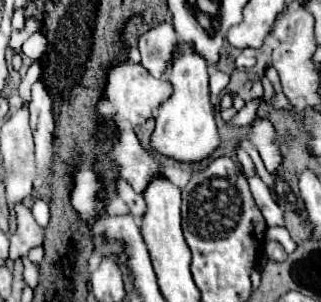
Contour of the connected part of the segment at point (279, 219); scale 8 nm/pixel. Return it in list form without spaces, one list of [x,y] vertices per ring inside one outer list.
[[[259,175],[253,177],[253,191],[259,191],[259,209],[267,221],[269,227],[277,225],[277,227],[283,227],[285,221],[283,221],[283,209],[275,205],[275,201],[271,199],[271,193],[267,189],[267,185],[261,181]]]

